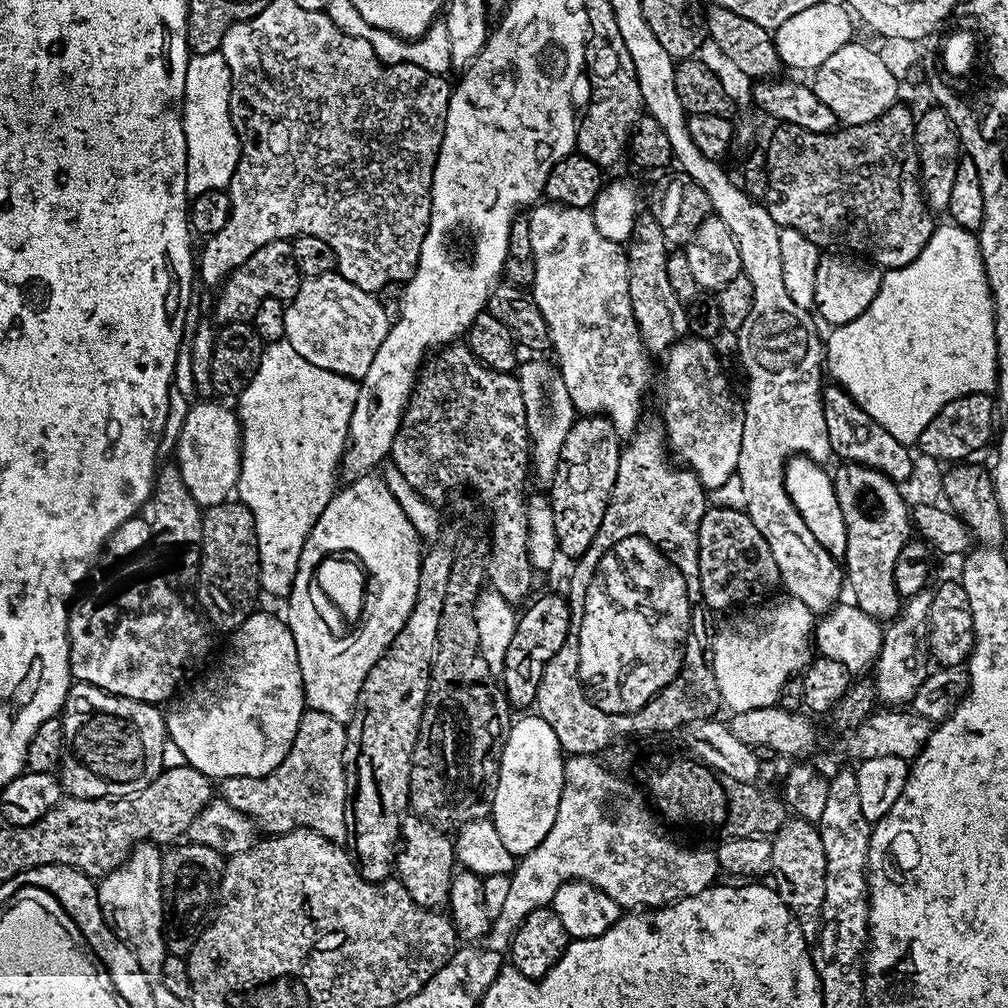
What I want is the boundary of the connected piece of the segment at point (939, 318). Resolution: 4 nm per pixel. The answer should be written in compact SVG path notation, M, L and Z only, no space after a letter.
M945 222L941 228L940 225L933 227L930 242L926 242L922 254L918 254L918 258L914 258L914 262L906 266L885 271L874 302L870 302L870 306L866 306L866 310L858 314L858 318L845 324L837 324L829 332L832 333L829 336L827 333L826 336L826 368L827 371L828 368L832 371L831 379L841 388L845 388L854 398L854 402L858 402L858 406L862 406L862 410L866 410L866 414L870 414L870 418L878 422L878 426L890 430L890 434L894 434L900 444L915 445L922 430L930 426L930 422L936 417L938 410L946 406L946 402L969 396L971 392L991 393L996 387L996 315L992 309L992 292L988 288L984 263L980 257L979 239L969 229L957 228L951 222Z

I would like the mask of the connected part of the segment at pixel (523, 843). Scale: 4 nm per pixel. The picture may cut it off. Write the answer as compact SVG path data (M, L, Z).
M539 714L524 716L521 720L519 717L513 723L512 729L508 731L500 759L498 786L492 795L490 819L493 826L497 828L506 848L516 858L534 850L534 846L538 846L538 842L542 842L542 838L546 838L546 834L550 834L550 826L554 826L554 814L558 814L558 802L562 798L564 789L565 759L566 756L560 749L557 735L554 734L549 722L544 721Z

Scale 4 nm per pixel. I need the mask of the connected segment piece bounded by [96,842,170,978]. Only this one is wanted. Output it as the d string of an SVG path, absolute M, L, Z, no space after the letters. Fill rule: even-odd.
M151 842L137 844L128 861L99 881L96 896L100 899L111 923L124 931L127 947L138 958L138 966L150 978L159 977L162 964L170 955L166 939L166 901L162 886L164 862L162 852Z

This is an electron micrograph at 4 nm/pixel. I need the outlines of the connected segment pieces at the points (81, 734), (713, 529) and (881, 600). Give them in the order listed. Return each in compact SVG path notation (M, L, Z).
M76 682L68 689L68 697L64 699L62 723L64 754L58 769L58 779L69 797L78 800L127 798L146 790L146 786L157 780L165 769L162 750L166 743L166 716L157 705L115 696L92 684Z
M713 506L705 507L698 530L698 578L702 600L714 611L724 613L745 602L756 602L759 596L781 587L778 562L774 562L770 542L762 538L762 530L754 526L747 511Z
M847 462L839 465L841 468L834 472L832 476L832 485L836 491L838 498L838 506L842 506L842 518L846 518L846 554L842 557L842 568L846 573L846 584L852 587L851 599L856 607L861 608L866 614L870 614L875 620L881 622L891 622L899 615L902 607L902 597L898 594L898 590L894 586L894 562L898 562L898 554L902 551L902 546L910 538L910 504L904 501L904 496L900 493L901 485L895 480L891 480L886 474L882 474L873 468L867 468L861 464L850 464Z

